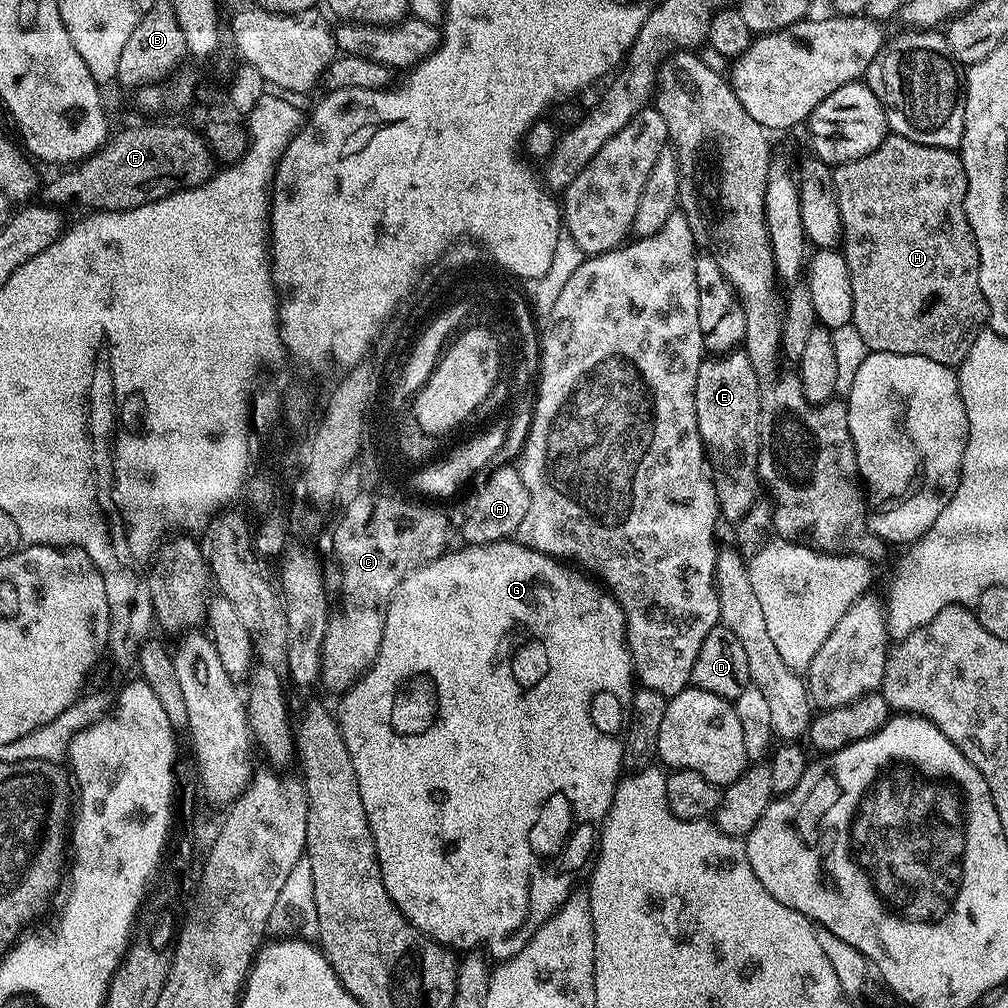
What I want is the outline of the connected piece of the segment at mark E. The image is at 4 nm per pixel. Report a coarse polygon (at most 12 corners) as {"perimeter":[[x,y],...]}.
{"perimeter":[[747,352],[706,358],[694,402],[721,517],[762,492],[760,379]]}

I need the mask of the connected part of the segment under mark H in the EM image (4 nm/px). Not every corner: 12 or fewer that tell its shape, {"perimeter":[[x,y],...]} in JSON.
{"perimeter":[[959,151],[835,165],[869,352],[960,365],[987,325]]}

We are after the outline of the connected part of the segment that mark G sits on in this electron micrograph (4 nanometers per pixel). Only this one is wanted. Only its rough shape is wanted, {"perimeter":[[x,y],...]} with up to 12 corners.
{"perimeter":[[515,539],[388,601],[338,719],[382,882],[509,960],[589,867],[634,669]]}

